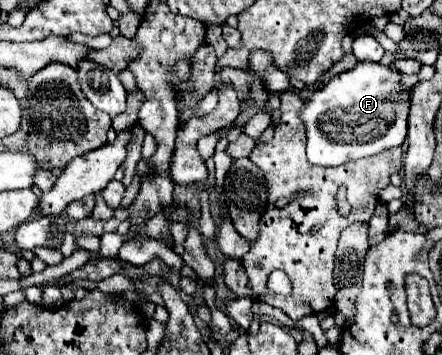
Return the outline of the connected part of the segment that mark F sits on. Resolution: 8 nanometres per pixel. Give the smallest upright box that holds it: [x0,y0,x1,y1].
[302,61,410,167]

